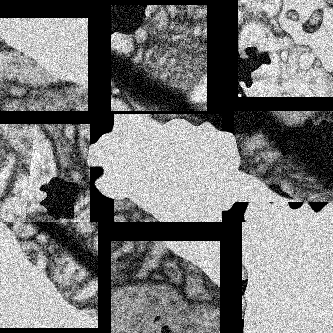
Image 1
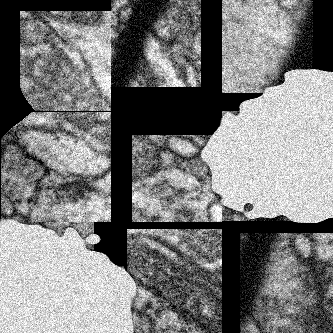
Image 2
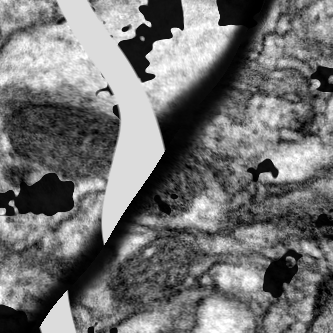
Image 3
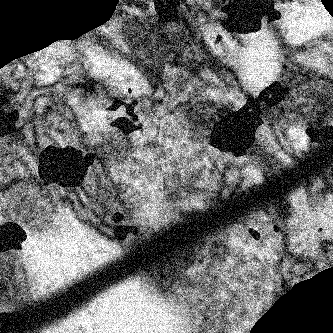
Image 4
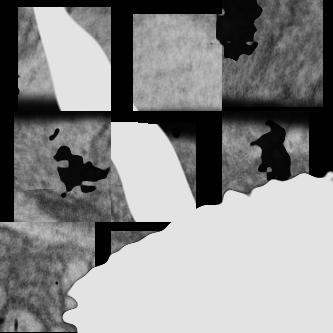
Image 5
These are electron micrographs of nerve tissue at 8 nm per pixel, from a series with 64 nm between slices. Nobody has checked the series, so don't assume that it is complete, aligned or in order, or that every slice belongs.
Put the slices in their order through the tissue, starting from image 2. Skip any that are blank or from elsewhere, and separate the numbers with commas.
2, 5, 4, 3, 1

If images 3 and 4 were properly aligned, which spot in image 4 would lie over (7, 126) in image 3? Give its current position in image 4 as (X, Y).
(178, 276)

